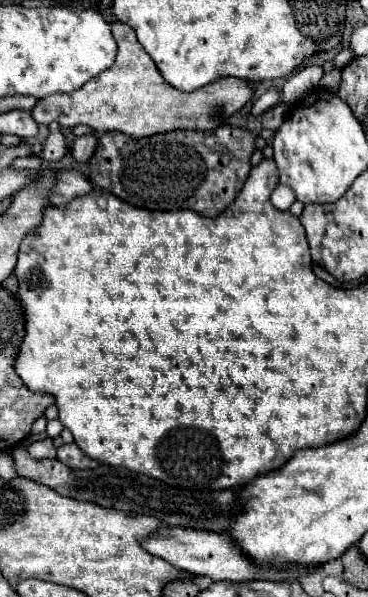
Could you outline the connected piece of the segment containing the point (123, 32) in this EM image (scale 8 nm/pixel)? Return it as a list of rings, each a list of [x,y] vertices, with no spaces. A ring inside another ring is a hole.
[[[113,22],[111,30],[119,44],[115,64],[109,70],[101,72],[97,78],[89,80],[85,86],[81,86],[81,90],[75,90],[73,94],[55,94],[37,100],[35,108],[31,110],[35,122],[39,124],[59,122],[65,128],[75,128],[79,124],[85,124],[97,130],[99,134],[119,130],[127,136],[143,138],[143,136],[173,132],[181,128],[187,130],[217,128],[221,126],[223,118],[241,110],[243,104],[249,102],[253,96],[251,84],[241,78],[221,78],[213,84],[203,86],[197,92],[181,92],[169,86],[161,78],[155,62],[149,58],[149,54],[145,54],[131,26]],[[221,88],[231,88],[231,94],[223,92]]]

